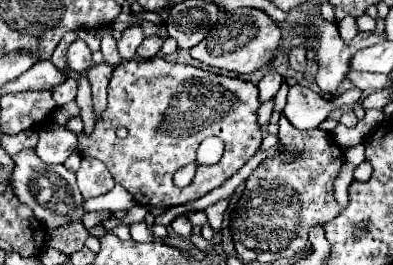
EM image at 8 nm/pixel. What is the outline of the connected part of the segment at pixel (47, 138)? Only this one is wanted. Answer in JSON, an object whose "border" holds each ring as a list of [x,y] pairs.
{"border":[[[48,125],[40,129],[40,141],[36,153],[46,163],[64,163],[76,151],[76,135],[62,125]]]}

